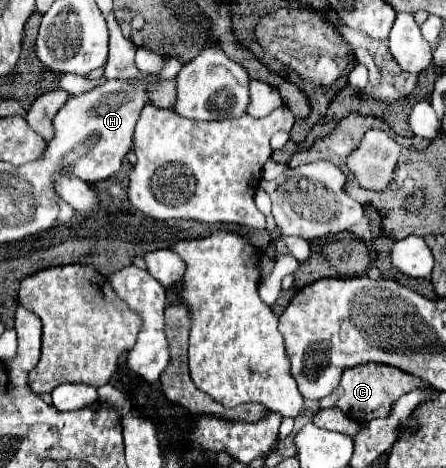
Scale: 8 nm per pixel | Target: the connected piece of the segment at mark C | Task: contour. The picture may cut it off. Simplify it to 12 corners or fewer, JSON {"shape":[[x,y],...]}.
{"shape":[[386,364],[346,368],[320,408],[386,418],[422,380]]}

